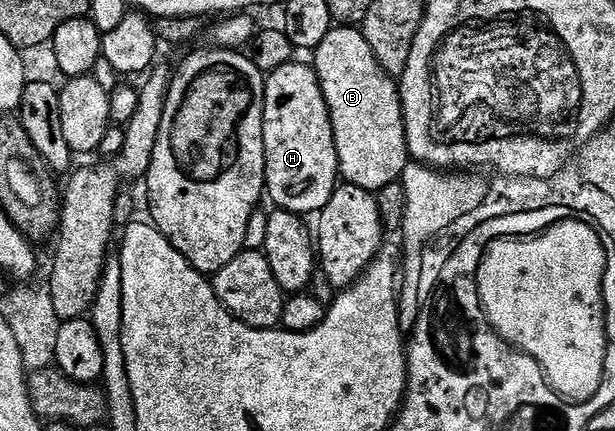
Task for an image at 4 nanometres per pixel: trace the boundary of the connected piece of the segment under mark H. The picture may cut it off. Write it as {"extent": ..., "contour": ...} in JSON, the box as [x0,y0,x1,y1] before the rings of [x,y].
{"extent":[264,61,340,217],"contour":[[[298,61],[281,65],[264,81],[264,186],[267,198],[272,198],[277,208],[308,217],[311,211],[323,211],[336,192],[339,175],[340,162],[334,145],[330,113],[315,70],[309,64],[307,67]]]}

